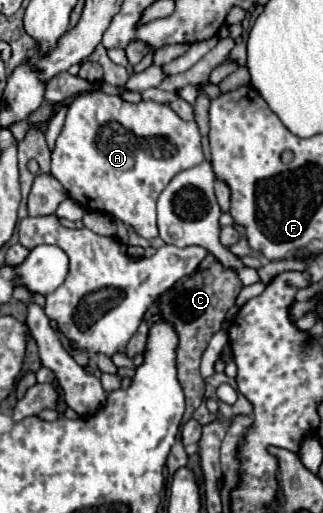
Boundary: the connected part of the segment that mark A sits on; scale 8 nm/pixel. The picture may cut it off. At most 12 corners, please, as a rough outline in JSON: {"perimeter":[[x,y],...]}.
{"perimeter":[[79,94],[51,174],[157,236],[155,200],[203,162],[167,104]]}

